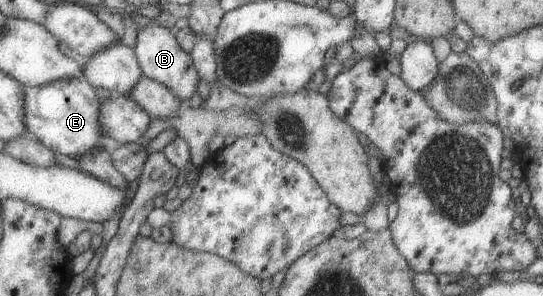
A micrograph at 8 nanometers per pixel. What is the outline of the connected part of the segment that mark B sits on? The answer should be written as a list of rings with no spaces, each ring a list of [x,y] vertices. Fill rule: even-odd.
[[[152,21],[146,29],[138,32],[134,49],[138,54],[144,76],[169,87],[184,103],[198,93],[198,85],[202,77],[195,67],[194,58],[180,45],[176,34],[170,33],[169,28]]]

